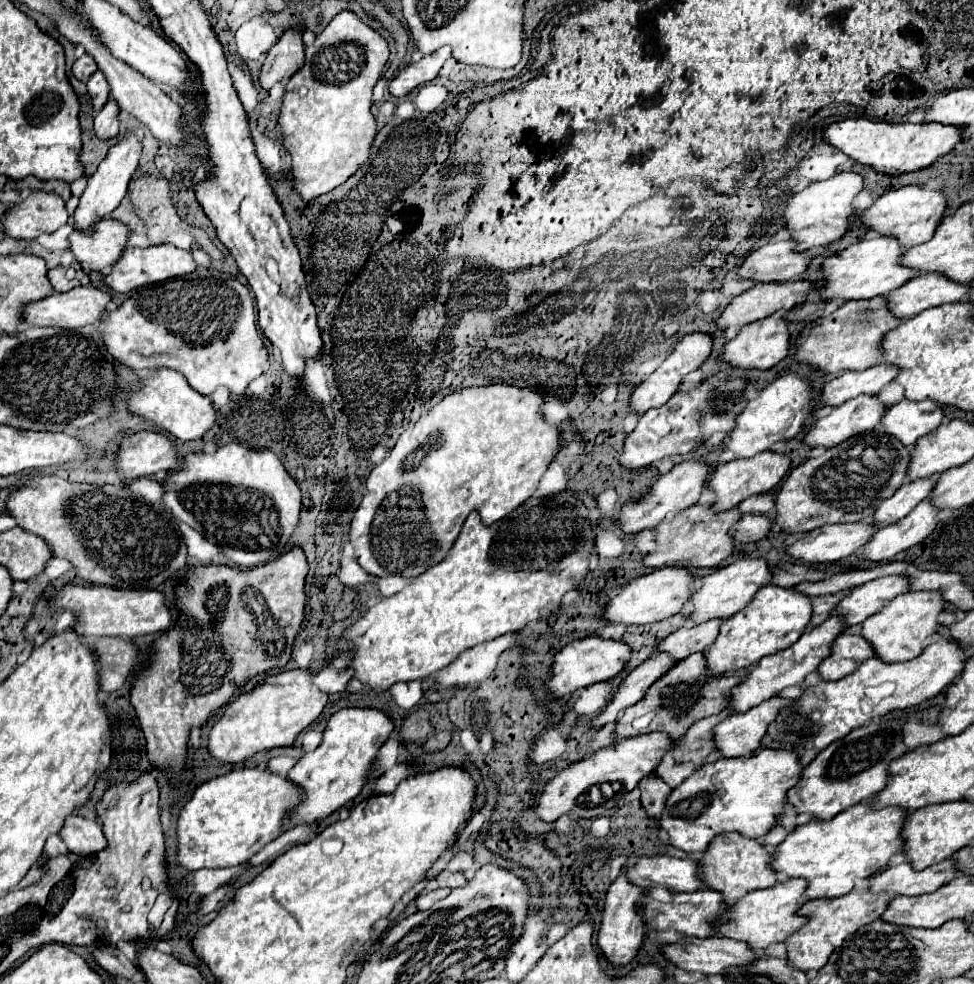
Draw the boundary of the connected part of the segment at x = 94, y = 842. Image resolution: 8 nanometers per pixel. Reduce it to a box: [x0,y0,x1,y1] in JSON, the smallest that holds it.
[58,815,106,855]

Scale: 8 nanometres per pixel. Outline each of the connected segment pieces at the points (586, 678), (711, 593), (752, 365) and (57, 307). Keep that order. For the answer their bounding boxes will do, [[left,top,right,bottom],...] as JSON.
[[544,637,630,699],[688,559,770,625],[720,317,788,369],[22,285,110,329]]

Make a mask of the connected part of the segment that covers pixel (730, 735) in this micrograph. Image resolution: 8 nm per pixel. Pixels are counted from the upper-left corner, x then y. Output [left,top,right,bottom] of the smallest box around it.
[714,697,792,757]

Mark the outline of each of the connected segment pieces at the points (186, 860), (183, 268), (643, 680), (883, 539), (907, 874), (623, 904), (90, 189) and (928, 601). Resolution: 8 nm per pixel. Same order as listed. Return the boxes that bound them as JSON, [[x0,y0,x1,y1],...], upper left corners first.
[[176,767,300,871],[102,245,196,293],[590,653,672,729],[858,499,938,563],[868,859,958,895],[598,871,646,967],[74,131,142,231],[862,591,944,663]]

